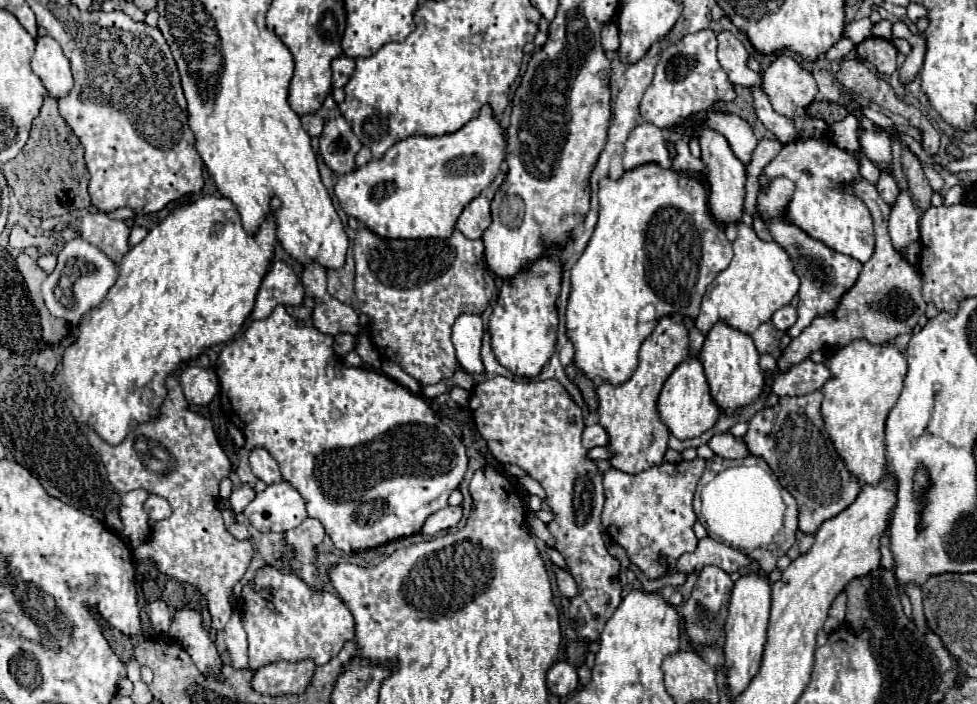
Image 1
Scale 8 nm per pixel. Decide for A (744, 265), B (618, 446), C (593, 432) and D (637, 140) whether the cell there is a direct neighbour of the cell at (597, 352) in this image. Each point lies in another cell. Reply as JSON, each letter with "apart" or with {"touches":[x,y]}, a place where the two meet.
{"A":{"touches":[714,278]},"B":{"touches":[639,349]},"C":"apart","D":{"touches":[650,162]}}

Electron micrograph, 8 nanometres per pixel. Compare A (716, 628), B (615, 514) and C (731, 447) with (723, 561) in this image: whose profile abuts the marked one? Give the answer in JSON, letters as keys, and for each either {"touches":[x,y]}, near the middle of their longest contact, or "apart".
{"A":{"touches":[715,566]},"B":{"touches":[685,553]},"C":"apart"}

